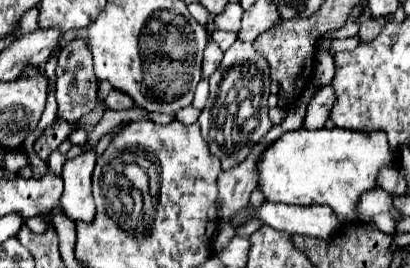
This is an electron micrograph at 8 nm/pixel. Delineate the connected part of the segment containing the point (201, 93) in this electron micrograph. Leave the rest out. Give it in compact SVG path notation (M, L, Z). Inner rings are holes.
M202 79L202 81L198 83L198 87L196 87L196 93L194 93L194 101L192 101L192 105L198 107L198 109L202 109L202 105L206 105L206 97L208 97L208 81Z

